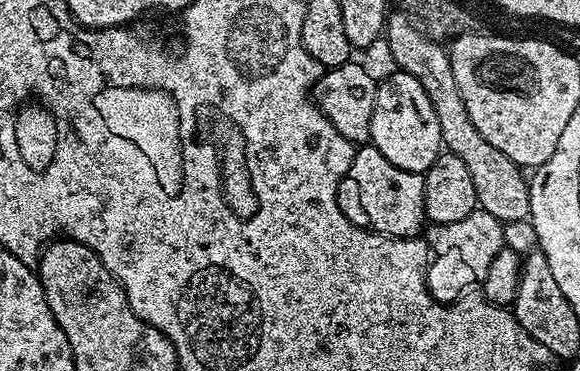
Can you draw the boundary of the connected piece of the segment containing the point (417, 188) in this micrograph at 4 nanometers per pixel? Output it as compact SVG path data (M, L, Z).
M374 145L360 146L347 176L339 182L339 208L357 227L370 228L374 234L389 235L395 241L410 240L425 227L423 175L397 169L397 165L393 165L393 161L384 157Z

